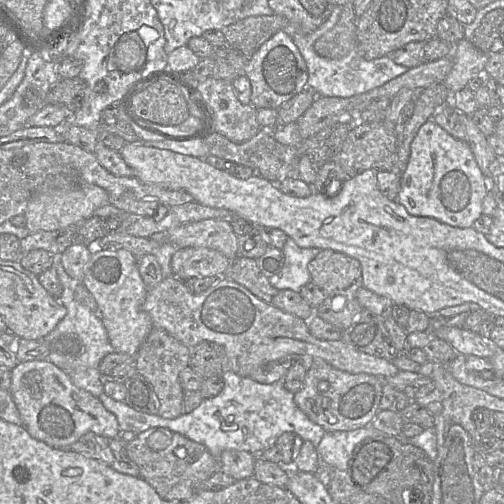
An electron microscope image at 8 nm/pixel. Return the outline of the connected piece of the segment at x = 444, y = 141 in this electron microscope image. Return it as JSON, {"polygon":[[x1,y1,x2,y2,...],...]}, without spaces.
{"polygon":[[433,119,426,121,411,143,407,166,400,175,397,201,410,215,469,228,482,215,483,200,488,192,488,178,479,168,469,143,453,137]]}

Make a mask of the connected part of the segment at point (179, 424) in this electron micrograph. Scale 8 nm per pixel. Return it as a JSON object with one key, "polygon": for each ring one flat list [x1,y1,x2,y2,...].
{"polygon":[[232,370,226,372,222,378,224,387,217,396,203,399,192,412,183,413,174,419,139,412,124,401,114,400,105,392,98,398,105,408,116,416,120,433,131,431,139,434,153,427,168,428,203,444,216,459,228,449,245,450,258,455,266,448,276,445,281,434,291,432,314,445,322,465,345,471,355,447,364,439,383,433,371,425,352,431,326,432,323,427,312,422,296,405,294,394,285,388,283,380,263,384,250,377,242,377]]}

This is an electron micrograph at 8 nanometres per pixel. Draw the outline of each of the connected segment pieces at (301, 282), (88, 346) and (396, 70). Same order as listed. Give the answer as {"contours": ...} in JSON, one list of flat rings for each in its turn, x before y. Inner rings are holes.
{"contours":[[[288,237,284,247,284,265,281,272,272,276,270,284,277,290,290,289,299,292,300,289,311,281,308,263,320,252,318,248,301,248]],[[59,259,55,262,55,268,58,274,59,281,62,285,62,294,58,298,59,302,66,308,66,316,56,325,56,327,44,337,45,340,55,340,66,334,75,334,81,341,81,349,76,354,65,354,50,352,46,360,65,371,81,371,87,368,98,368,101,359,114,351,113,346,110,344,107,331,102,323,98,313,92,312,86,306,78,303,74,298,74,290,79,283,74,280,65,272]],[[335,5,328,19,312,33,302,34,301,32,291,31,293,42,297,46,307,66,307,88,311,89,315,93,316,97,327,96,349,98,363,94,386,84,388,81,400,76,410,69,396,64,389,56,383,56,371,61,365,60,359,55,357,50,357,39,356,48,351,50,349,54,342,58,330,59,318,55,314,49,314,43,319,37,335,26,340,15,341,8]]]}

